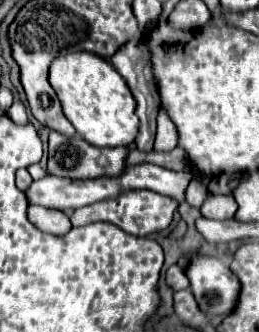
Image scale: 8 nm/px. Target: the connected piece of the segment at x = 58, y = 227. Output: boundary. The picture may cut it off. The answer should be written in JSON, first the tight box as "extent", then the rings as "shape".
{"extent":[27,206,73,236],"shape":[[[29,206],[27,216],[39,230],[49,232],[53,236],[63,236],[73,228],[69,222],[69,216],[59,210],[49,210],[43,206]]]}

